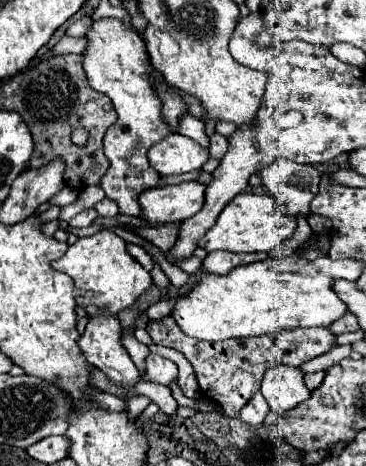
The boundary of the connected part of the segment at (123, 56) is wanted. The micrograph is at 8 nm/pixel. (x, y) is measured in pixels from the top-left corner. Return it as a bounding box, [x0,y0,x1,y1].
[83,17,171,217]

